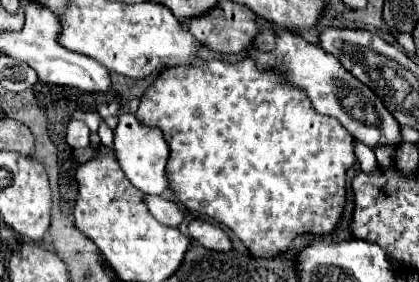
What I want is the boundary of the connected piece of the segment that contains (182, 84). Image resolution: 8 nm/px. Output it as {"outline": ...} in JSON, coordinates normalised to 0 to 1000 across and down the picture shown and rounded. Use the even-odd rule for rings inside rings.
{"outline":[[[585,199],[580,213],[561,227],[504,213],[475,241],[408,234],[394,255],[384,255],[365,284],[365,298],[346,319],[332,390],[322,397],[322,418],[341,447],[365,447],[384,461],[394,475],[394,496],[403,504],[399,631],[403,631],[403,674],[418,688],[418,709],[437,723],[446,745],[489,759],[508,787],[547,809],[585,865],[599,915],[623,915],[623,922],[675,915],[680,901],[690,901],[704,844],[718,844],[718,837],[776,844],[804,816],[823,723],[828,723],[828,603],[838,603],[852,582],[852,560],[842,539],[842,482],[800,418],[757,404],[757,390],[737,376],[737,348],[728,348],[728,333],[718,333],[709,305],[680,305],[680,291],[671,291],[671,262],[661,262],[661,248],[613,248],[613,220],[604,220],[599,199]]]}

